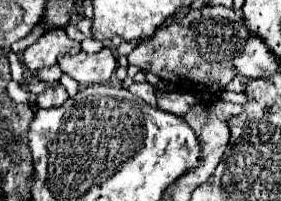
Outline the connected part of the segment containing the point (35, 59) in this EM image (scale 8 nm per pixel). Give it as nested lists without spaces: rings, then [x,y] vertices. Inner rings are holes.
[[[51,28],[23,52],[21,60],[29,70],[41,70],[53,66],[63,54],[77,54],[77,42],[71,40],[63,28]]]

